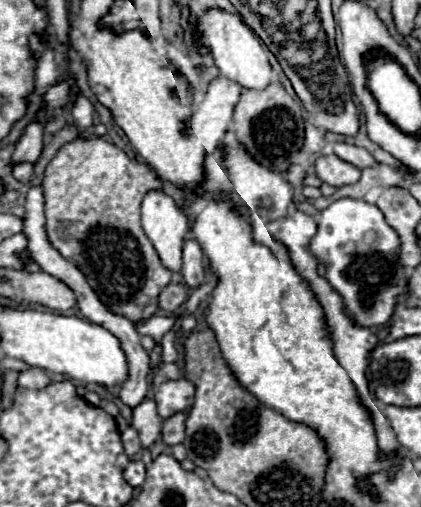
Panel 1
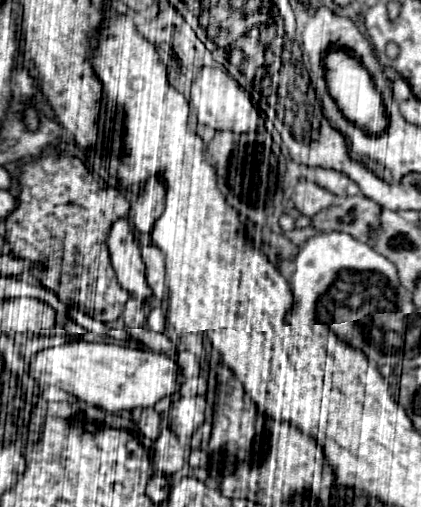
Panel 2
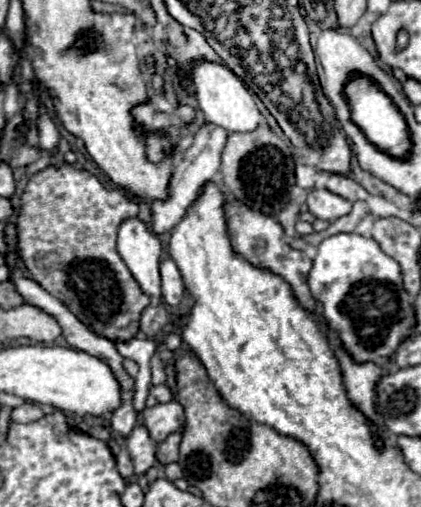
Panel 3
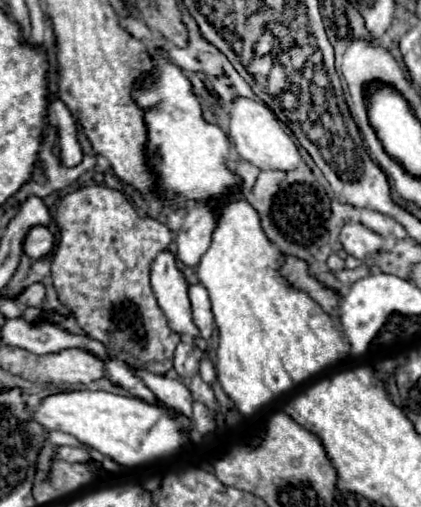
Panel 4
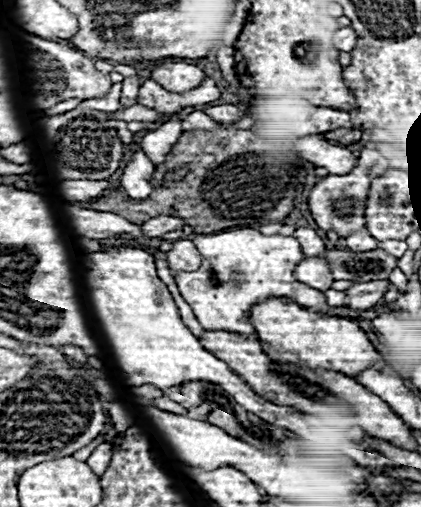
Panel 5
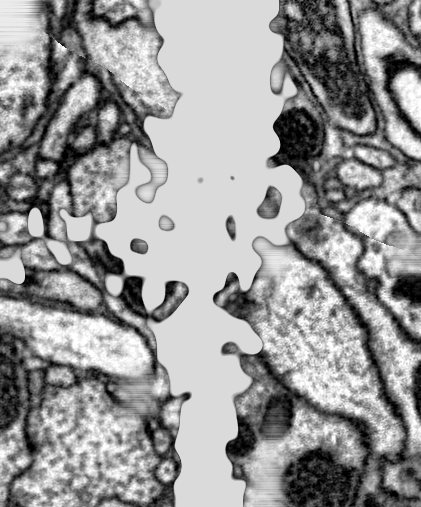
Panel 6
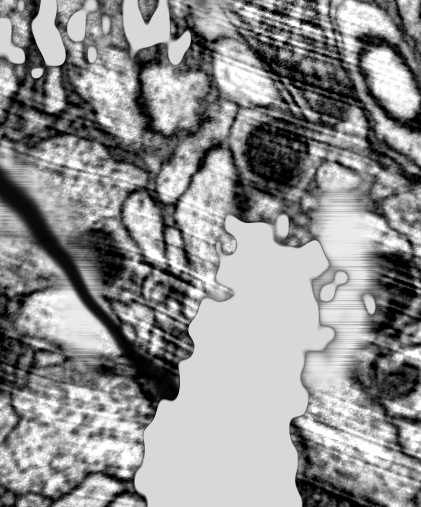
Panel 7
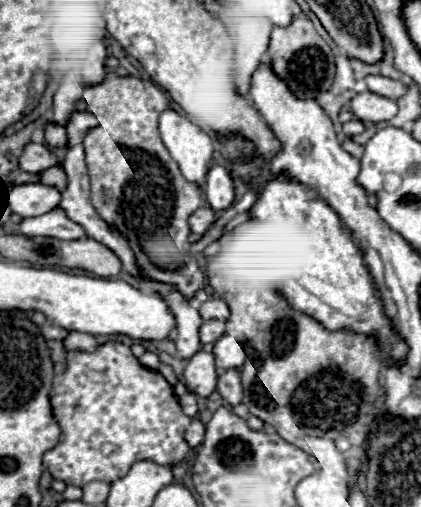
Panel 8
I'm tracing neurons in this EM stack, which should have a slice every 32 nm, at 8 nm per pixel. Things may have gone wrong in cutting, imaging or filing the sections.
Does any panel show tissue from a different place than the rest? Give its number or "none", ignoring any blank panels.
5

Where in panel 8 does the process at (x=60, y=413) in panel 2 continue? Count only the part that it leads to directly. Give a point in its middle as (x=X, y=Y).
(x=85, y=342)

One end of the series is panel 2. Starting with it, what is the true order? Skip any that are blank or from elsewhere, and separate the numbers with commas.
2, 4, 7, 3, 1, 6, 8

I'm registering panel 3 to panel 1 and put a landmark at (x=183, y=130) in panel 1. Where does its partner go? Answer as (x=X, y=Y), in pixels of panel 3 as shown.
(x=152, y=153)

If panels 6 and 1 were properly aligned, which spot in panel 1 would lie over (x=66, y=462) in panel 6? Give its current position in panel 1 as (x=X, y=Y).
(x=33, y=462)

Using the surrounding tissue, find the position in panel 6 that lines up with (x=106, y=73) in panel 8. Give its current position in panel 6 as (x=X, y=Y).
(x=117, y=141)

